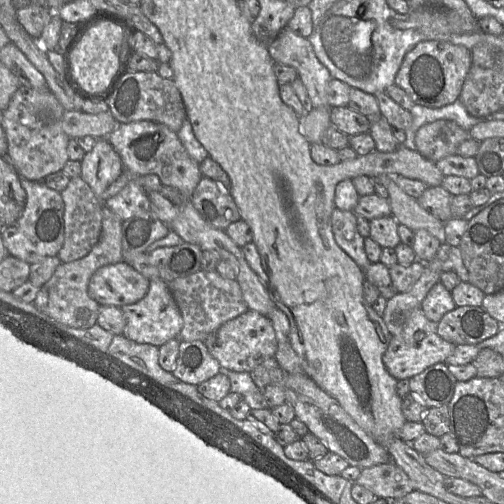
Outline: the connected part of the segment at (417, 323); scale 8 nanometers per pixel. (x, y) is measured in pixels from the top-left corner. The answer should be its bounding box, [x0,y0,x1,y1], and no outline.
[383,308,456,380]

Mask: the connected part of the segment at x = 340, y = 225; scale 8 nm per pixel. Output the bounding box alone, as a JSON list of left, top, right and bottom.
[331,208,369,271]

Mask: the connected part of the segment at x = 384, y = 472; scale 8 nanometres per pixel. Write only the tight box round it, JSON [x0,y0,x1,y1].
[355,461,414,501]

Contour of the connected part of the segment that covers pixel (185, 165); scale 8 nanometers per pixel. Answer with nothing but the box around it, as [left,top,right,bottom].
[107,121,203,200]

